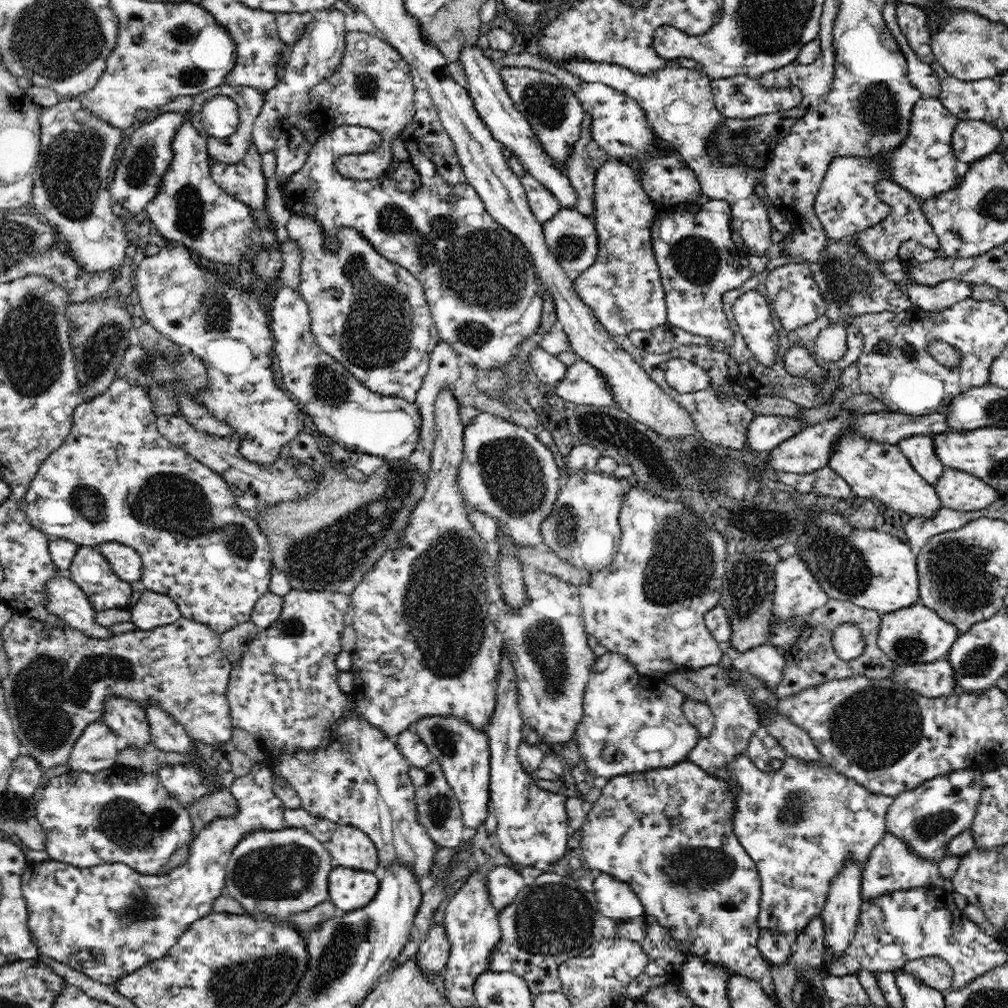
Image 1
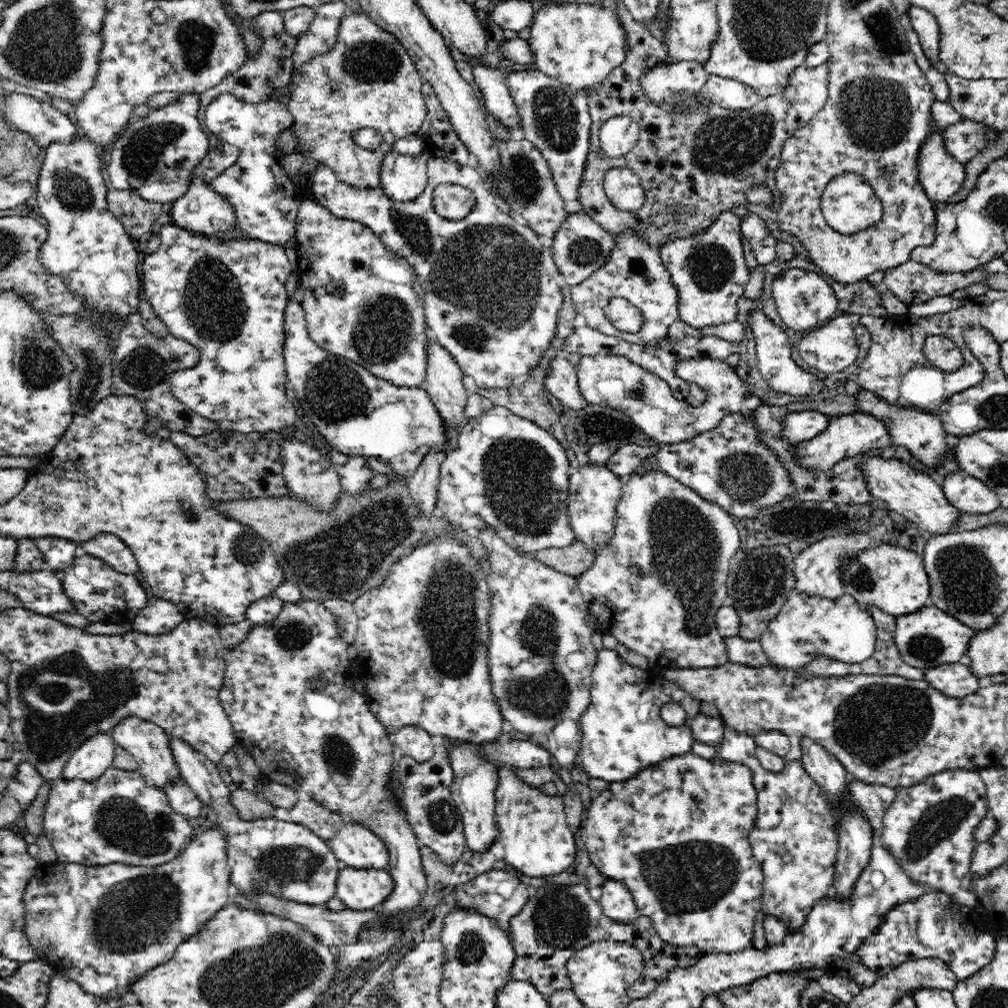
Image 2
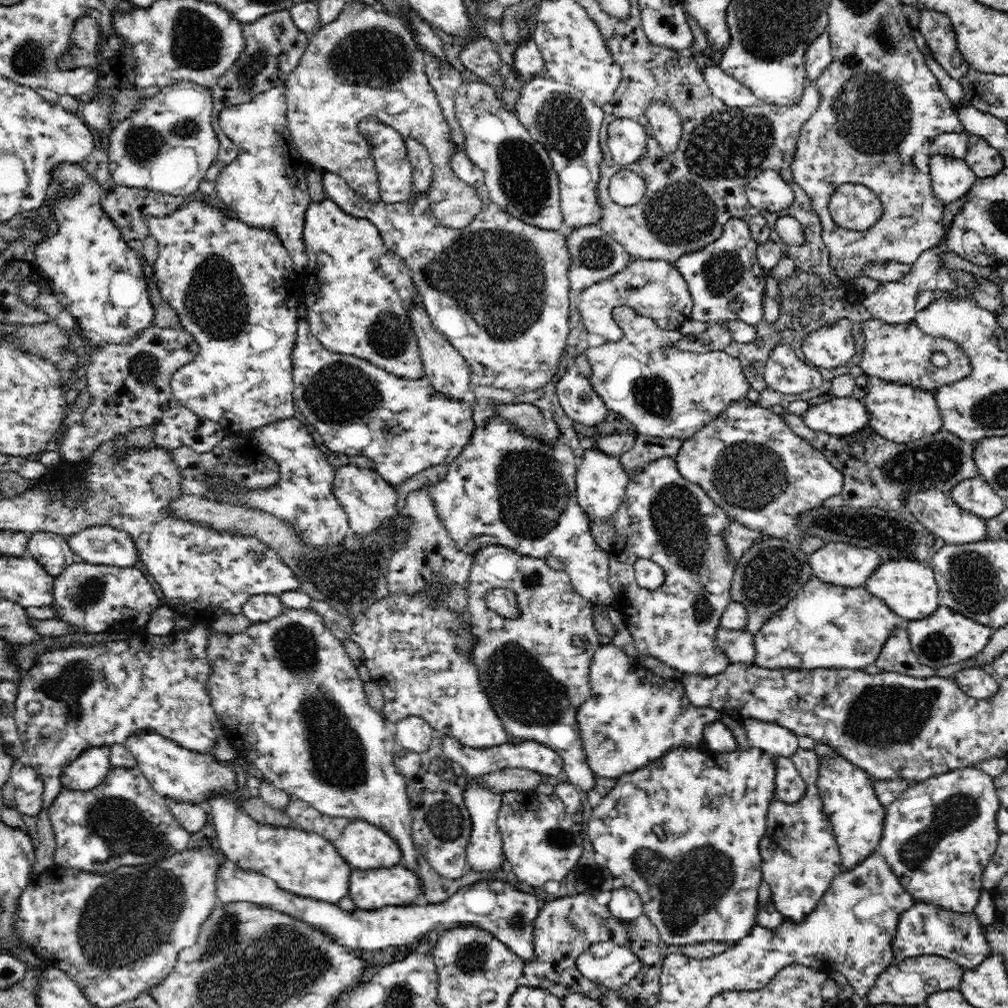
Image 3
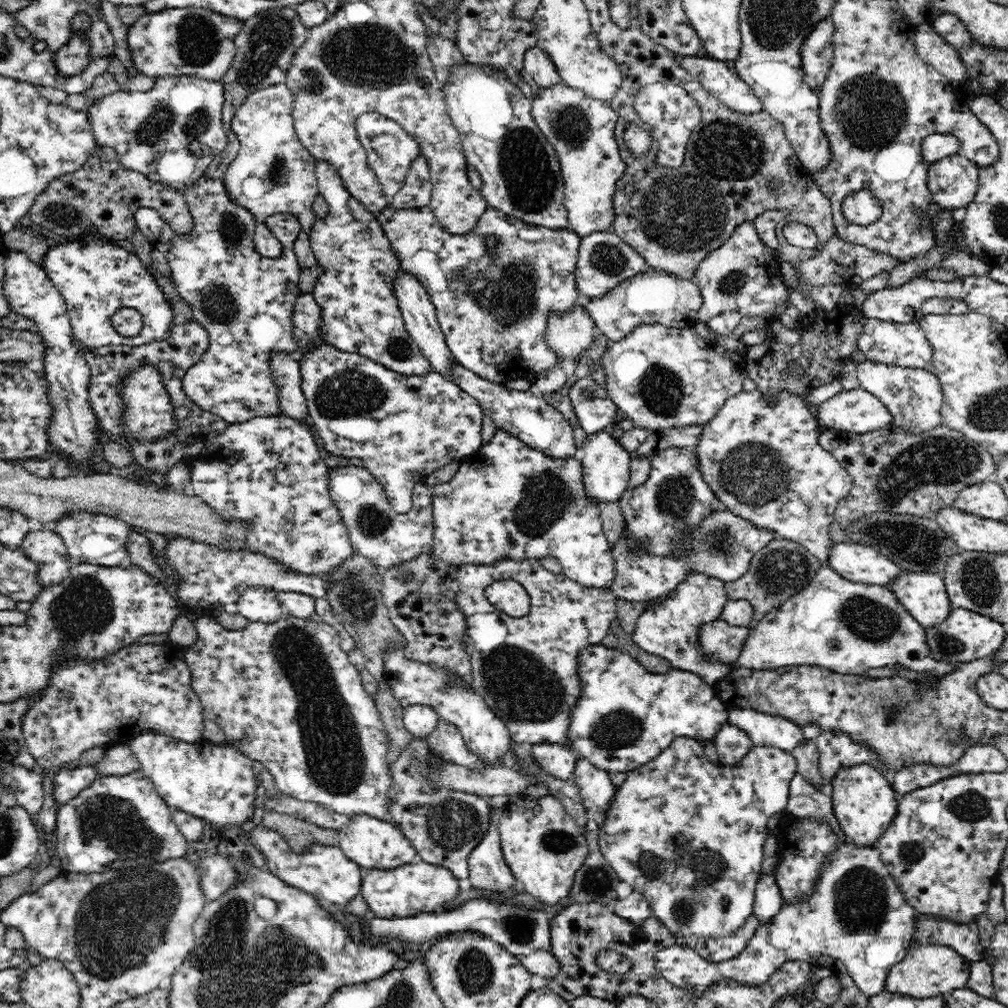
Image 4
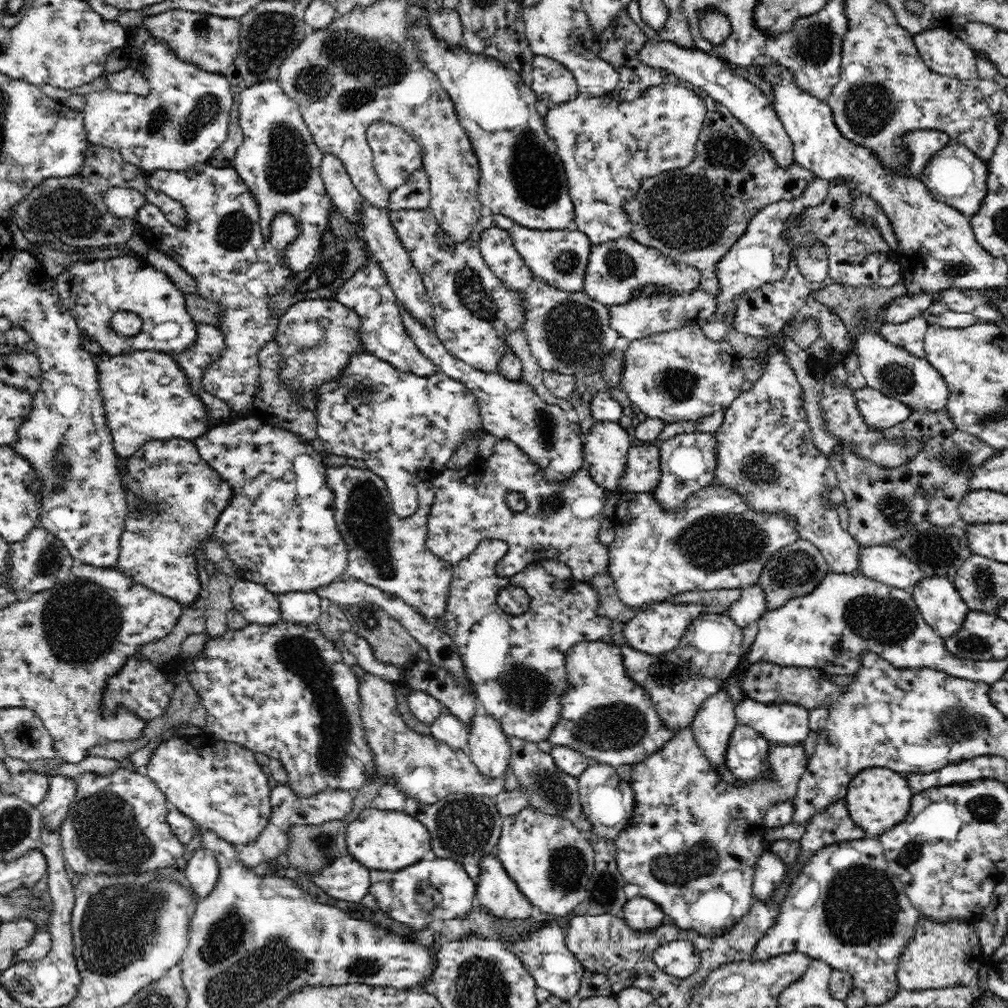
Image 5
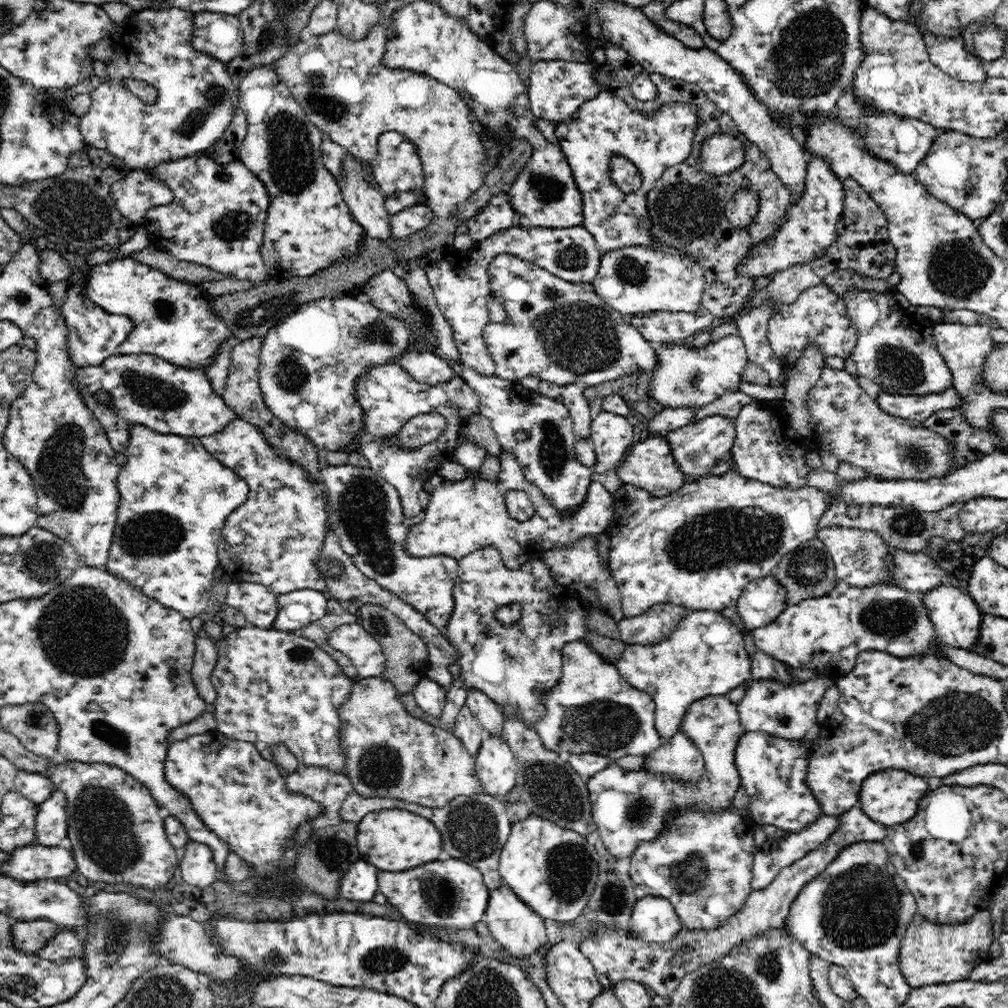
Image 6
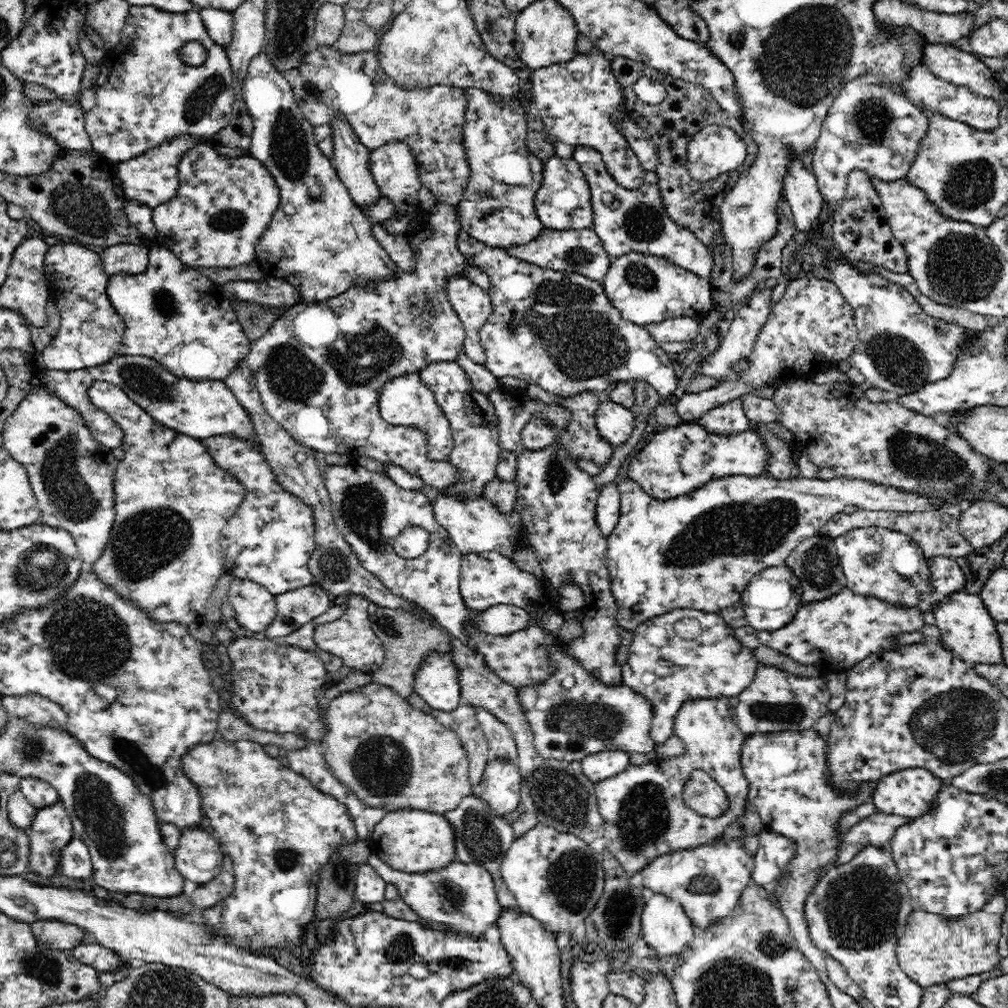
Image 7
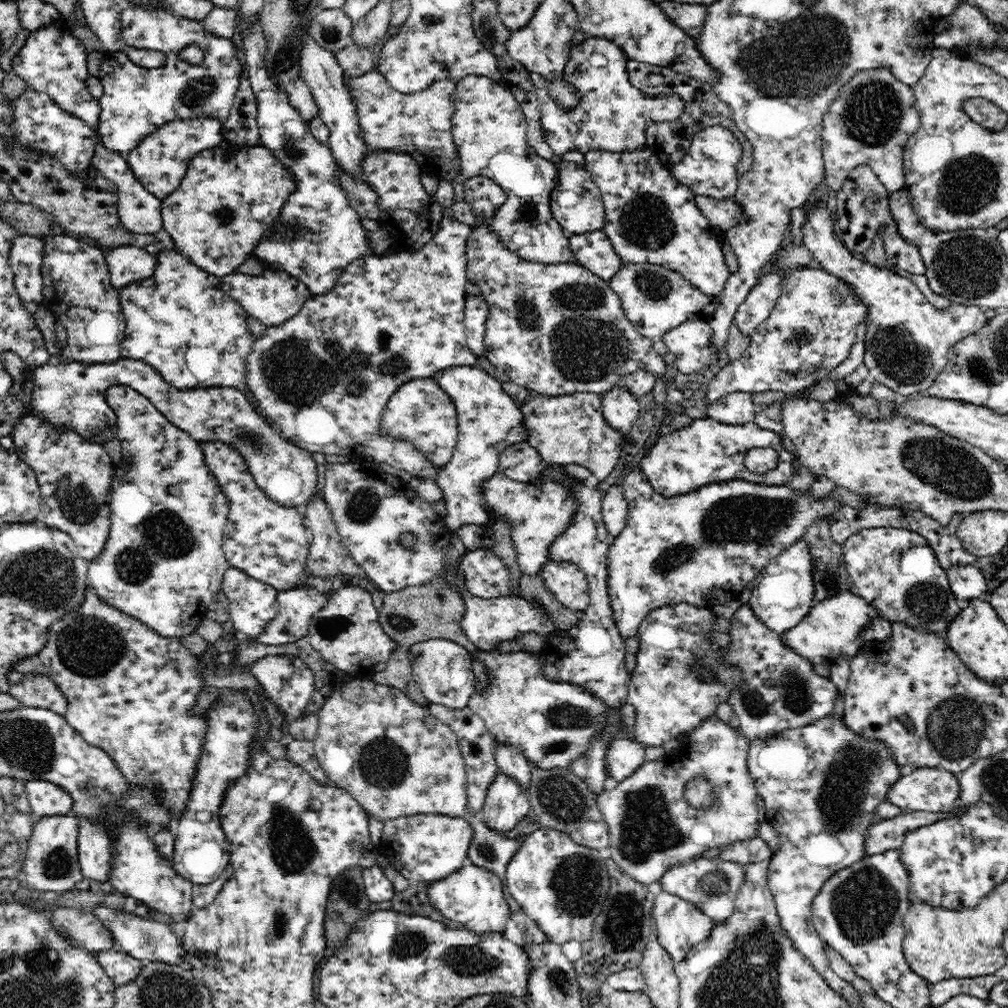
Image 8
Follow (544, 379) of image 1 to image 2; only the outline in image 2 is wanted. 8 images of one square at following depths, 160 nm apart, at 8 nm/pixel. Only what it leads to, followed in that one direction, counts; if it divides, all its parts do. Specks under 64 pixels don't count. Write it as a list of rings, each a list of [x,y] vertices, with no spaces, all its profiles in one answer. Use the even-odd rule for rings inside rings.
[[[566,355],[551,358],[550,364],[552,368],[548,378],[544,380],[544,387],[555,398],[556,403],[574,410],[590,405],[580,393],[577,368],[566,359]]]

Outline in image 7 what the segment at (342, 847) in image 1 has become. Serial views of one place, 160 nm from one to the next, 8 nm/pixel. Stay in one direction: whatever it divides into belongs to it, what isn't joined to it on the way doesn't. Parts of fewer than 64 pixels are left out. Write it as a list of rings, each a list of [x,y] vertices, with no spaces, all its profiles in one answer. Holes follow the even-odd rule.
[[[423,810],[390,811],[367,841],[370,852],[394,870],[407,873],[438,872],[456,860],[456,829],[441,814]]]

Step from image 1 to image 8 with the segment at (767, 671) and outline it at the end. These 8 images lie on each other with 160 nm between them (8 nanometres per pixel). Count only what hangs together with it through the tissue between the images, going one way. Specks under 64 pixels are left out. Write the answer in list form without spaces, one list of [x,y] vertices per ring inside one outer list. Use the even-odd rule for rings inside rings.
[[[682,602],[680,604],[675,604],[672,606],[662,606],[662,608],[656,608],[656,610],[651,610],[646,618],[641,622],[641,625],[637,630],[637,639],[639,640],[639,647],[636,653],[636,662],[630,671],[631,673],[631,681],[629,684],[629,693],[627,696],[627,702],[634,708],[635,712],[635,726],[633,735],[635,736],[635,740],[638,743],[644,744],[647,747],[662,747],[666,742],[670,740],[674,740],[676,737],[684,736],[692,732],[692,730],[696,730],[698,726],[702,726],[705,724],[707,720],[710,720],[715,715],[716,707],[718,704],[722,704],[722,702],[727,702],[727,696],[729,692],[737,685],[739,681],[739,672],[732,668],[725,668],[722,664],[722,651],[721,647],[718,644],[713,644],[712,640],[708,639],[708,634],[714,630],[712,626],[712,620],[715,618],[715,614],[711,611],[711,609],[707,609],[706,607],[698,607],[692,606],[690,603]],[[690,628],[695,628],[696,632],[690,632]],[[692,663],[702,663],[702,667],[706,669],[706,671],[714,671],[716,675],[718,675],[718,680],[716,682],[702,682],[702,680],[697,680],[693,674],[691,674],[691,664]]]

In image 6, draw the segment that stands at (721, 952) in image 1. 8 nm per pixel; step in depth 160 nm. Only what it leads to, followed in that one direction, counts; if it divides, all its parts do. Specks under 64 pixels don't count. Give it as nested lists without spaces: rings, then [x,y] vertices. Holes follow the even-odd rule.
[[[679,731],[646,757],[641,770],[654,771],[655,774],[666,775],[682,783],[700,781],[705,774],[704,768],[705,762],[700,750],[686,734]],[[734,805],[726,812],[710,814],[678,810],[669,816],[660,836],[634,850],[629,875],[646,895],[669,899],[688,929],[718,929],[726,918],[740,912],[752,892],[753,859],[759,850],[754,840],[757,825],[750,815],[740,815]]]

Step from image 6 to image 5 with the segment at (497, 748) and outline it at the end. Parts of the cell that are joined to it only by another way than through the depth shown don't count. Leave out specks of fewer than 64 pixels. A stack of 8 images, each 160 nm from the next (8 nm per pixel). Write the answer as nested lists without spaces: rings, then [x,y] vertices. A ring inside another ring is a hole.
[[[480,709],[470,729],[467,752],[472,763],[490,781],[501,779],[510,765],[511,745],[499,720]]]

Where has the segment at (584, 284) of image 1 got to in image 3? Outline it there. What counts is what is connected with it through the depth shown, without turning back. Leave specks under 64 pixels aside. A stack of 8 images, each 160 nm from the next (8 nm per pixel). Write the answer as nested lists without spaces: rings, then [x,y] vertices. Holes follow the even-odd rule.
[[[620,169],[609,180],[608,187],[611,199],[620,206],[634,206],[646,194],[643,178],[628,169]],[[634,258],[621,273],[608,281],[582,289],[578,298],[575,298],[574,305],[586,330],[602,336],[607,342],[618,342],[623,337],[623,330],[614,319],[615,309],[632,309],[640,317],[650,318],[666,330],[677,330],[691,319],[694,308],[689,285],[674,265],[666,261],[638,261]]]

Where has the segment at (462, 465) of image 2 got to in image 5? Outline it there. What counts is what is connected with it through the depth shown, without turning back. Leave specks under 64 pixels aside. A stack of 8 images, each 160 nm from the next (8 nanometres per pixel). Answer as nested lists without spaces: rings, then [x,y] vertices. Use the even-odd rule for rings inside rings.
[[[499,439],[488,458],[476,456],[470,464],[456,470],[444,469],[432,480],[435,497],[426,526],[426,542],[423,543],[434,556],[451,565],[463,561],[486,538],[498,538],[508,544],[507,553],[497,562],[496,570],[500,576],[511,577],[530,563],[549,559],[564,562],[571,572],[571,578],[587,582],[609,568],[609,548],[600,542],[598,534],[606,519],[604,503],[606,492],[590,476],[586,468],[576,472],[566,484],[549,484],[543,480],[534,461],[518,445],[506,439]],[[508,492],[521,492],[527,507],[524,512],[513,512],[506,503]]]

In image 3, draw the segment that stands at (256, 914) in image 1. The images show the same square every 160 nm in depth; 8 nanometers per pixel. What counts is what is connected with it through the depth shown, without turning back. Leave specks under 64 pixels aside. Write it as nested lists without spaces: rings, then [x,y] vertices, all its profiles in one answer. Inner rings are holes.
[[[216,796],[212,807],[212,825],[225,861],[236,863],[242,870],[258,871],[274,879],[278,888],[298,896],[336,904],[349,894],[353,868],[326,837],[290,826],[275,827],[259,823],[232,798]]]

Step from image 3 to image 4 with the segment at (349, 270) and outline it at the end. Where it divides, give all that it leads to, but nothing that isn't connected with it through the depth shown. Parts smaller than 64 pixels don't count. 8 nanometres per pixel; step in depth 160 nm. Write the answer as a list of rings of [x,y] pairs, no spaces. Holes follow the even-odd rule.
[[[317,161],[315,173],[319,194],[325,198],[329,206],[325,218],[317,219],[314,222],[309,238],[311,250],[316,256],[317,266],[326,269],[320,274],[320,278],[311,290],[311,294],[322,306],[322,311],[325,314],[322,318],[322,335],[326,337],[326,344],[335,346],[342,351],[361,354],[404,375],[431,373],[433,366],[406,330],[398,300],[395,298],[393,284],[396,274],[400,272],[401,265],[391,250],[389,239],[385,236],[381,223],[373,213],[366,210],[361,202],[358,202],[357,198],[350,194],[341,174],[338,174],[337,167],[328,162]]]

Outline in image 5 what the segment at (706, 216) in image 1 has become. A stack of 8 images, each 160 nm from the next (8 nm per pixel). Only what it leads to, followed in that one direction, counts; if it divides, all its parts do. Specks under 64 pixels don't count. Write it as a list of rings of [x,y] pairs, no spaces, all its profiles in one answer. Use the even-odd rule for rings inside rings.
[[[815,176],[802,192],[802,196],[790,201],[775,202],[774,206],[766,205],[756,214],[749,222],[750,234],[746,234],[746,238],[738,239],[729,253],[722,257],[722,266],[717,267],[718,274],[722,274],[722,286],[726,286],[726,294],[722,294],[722,302],[716,302],[717,306],[726,305],[748,292],[760,290],[766,284],[779,282],[785,276],[790,262],[798,264],[800,273],[808,281],[820,283],[826,279],[829,248],[820,239],[816,239],[810,246],[798,247],[798,244],[791,244],[788,230],[794,225],[804,225],[806,212],[826,202],[831,186],[832,181]]]

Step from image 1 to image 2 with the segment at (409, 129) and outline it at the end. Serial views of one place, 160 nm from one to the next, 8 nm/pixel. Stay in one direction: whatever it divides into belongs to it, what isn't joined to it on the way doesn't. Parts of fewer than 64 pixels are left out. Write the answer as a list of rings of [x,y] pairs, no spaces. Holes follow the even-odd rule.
[[[424,81],[421,91],[427,113],[416,135],[423,140],[423,154],[427,154],[428,157],[454,160],[462,166],[466,165],[470,162],[469,149],[454,129],[450,115],[444,109],[436,89]]]

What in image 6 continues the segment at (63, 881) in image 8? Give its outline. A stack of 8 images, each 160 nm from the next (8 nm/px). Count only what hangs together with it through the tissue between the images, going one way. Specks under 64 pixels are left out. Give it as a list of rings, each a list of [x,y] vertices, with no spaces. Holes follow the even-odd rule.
[[[55,790],[48,800],[41,802],[35,818],[35,844],[40,846],[58,846],[69,830],[68,801],[64,793]]]

